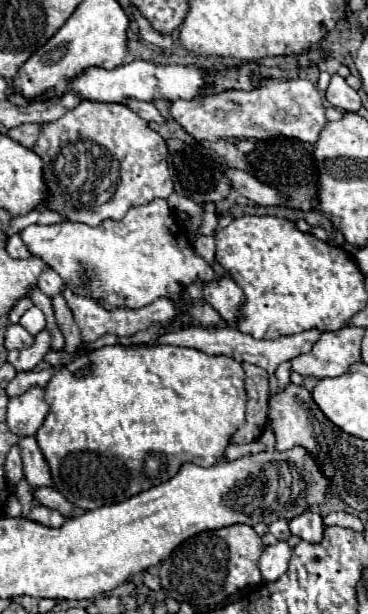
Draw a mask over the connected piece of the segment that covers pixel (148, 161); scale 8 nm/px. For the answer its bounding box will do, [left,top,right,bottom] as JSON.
[36,101,174,227]

